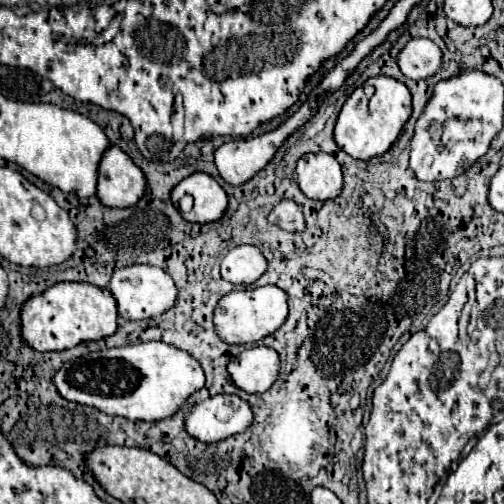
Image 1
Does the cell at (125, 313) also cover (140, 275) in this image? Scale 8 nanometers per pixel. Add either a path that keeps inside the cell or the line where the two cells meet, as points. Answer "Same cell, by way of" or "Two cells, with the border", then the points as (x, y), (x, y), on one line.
Same cell, by way of (123, 312), (136, 291), (146, 281)

